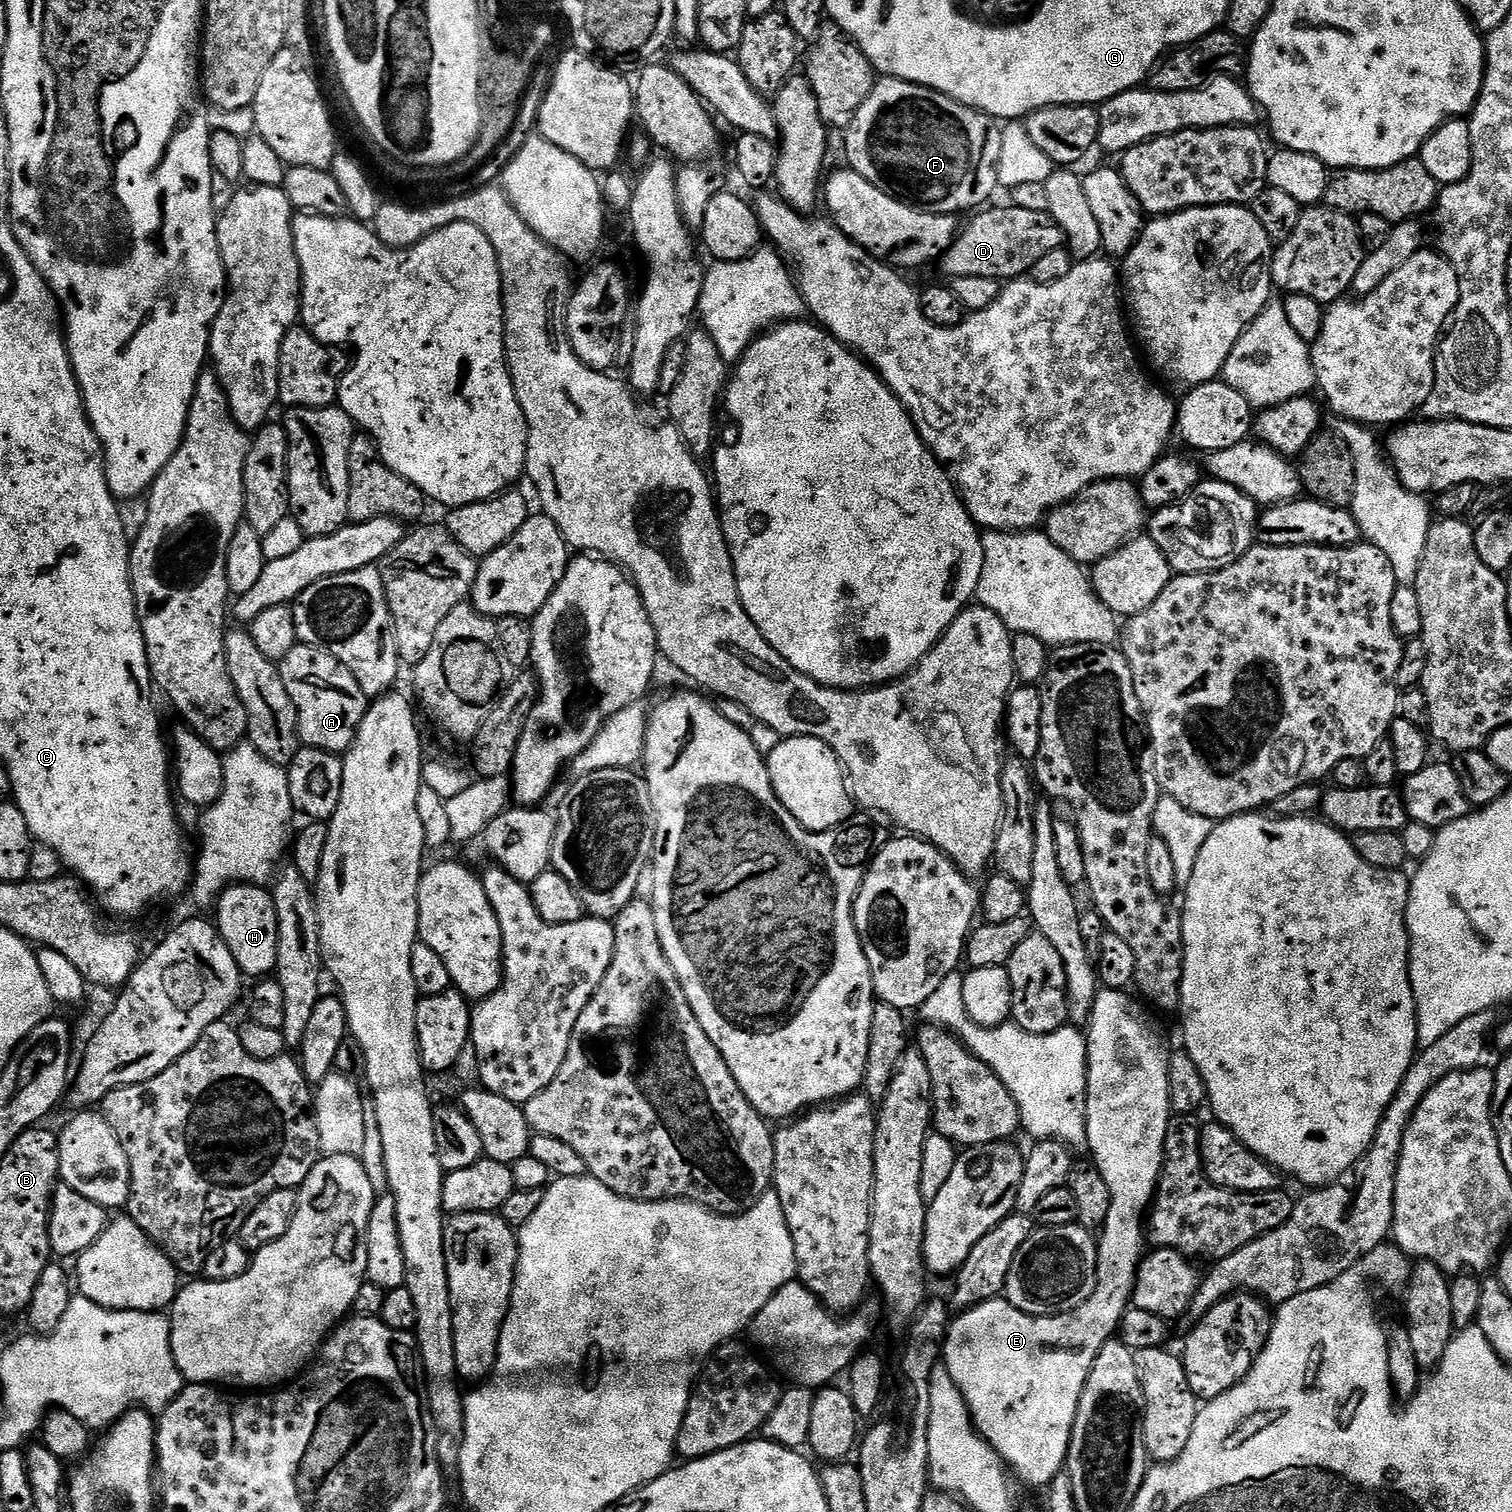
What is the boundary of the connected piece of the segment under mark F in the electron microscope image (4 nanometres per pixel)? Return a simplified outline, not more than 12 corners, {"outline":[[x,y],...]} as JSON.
{"outline":[[893,76],[844,136],[847,167],[934,214],[996,175],[993,117]]}

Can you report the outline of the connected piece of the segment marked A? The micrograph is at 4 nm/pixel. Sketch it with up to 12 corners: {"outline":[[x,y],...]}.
{"outline":[[299,642],[278,667],[301,745],[337,754],[370,703],[330,653]]}

